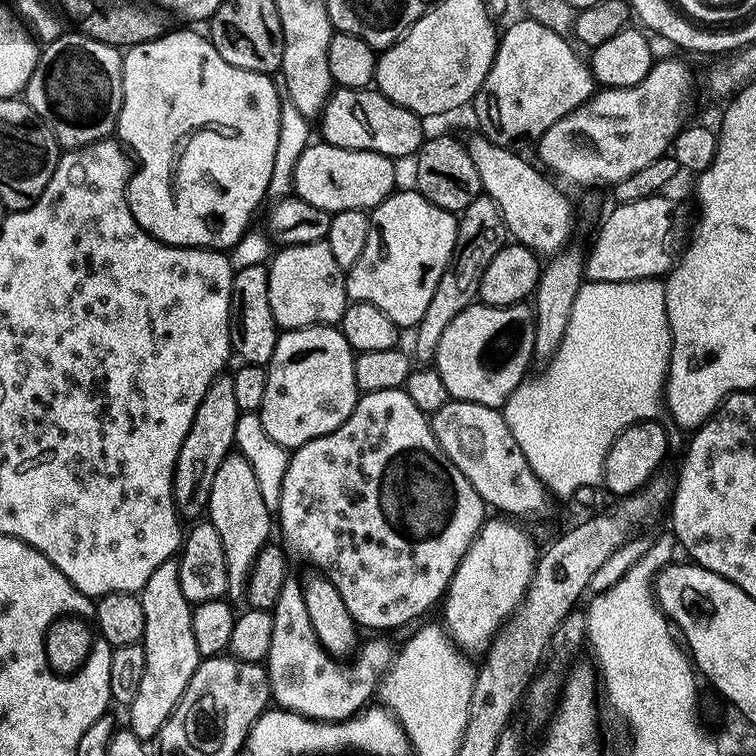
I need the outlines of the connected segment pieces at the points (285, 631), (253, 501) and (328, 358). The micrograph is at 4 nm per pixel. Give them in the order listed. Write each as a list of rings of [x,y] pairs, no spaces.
[[[290,576],[288,578],[288,580],[283,584],[282,586],[282,593],[279,594],[278,596],[278,600],[276,601],[275,603],[275,606],[274,608],[272,609],[272,621],[274,622],[274,631],[273,633],[271,634],[271,644],[270,644],[270,650],[268,651],[268,659],[266,661],[266,667],[267,667],[267,670],[268,670],[268,684],[271,686],[271,692],[272,692],[272,695],[271,697],[273,698],[273,701],[279,706],[279,707],[282,707],[284,708],[285,711],[290,711],[290,712],[296,712],[298,713],[300,716],[306,716],[306,717],[310,717],[312,719],[316,719],[316,720],[320,720],[324,723],[336,723],[340,720],[348,720],[349,717],[351,717],[352,715],[357,715],[371,700],[369,700],[370,696],[372,695],[372,697],[377,693],[377,690],[379,689],[380,687],[380,681],[383,680],[384,678],[384,675],[388,673],[388,667],[390,665],[392,665],[392,661],[394,659],[394,648],[391,648],[390,645],[387,644],[386,641],[384,640],[368,640],[365,642],[364,644],[364,641],[363,643],[361,643],[359,645],[359,648],[358,648],[358,651],[355,653],[355,656],[354,656],[354,659],[350,662],[353,664],[350,664],[348,665],[348,662],[341,662],[339,659],[337,659],[337,657],[335,656],[332,656],[330,653],[328,653],[328,651],[326,649],[324,649],[321,644],[318,642],[318,638],[317,638],[317,635],[314,634],[314,628],[312,626],[310,626],[310,620],[309,620],[309,616],[304,614],[304,590],[303,590],[303,583],[298,579],[296,580],[296,577],[294,576]]]
[[[239,450],[229,452],[215,471],[207,504],[206,520],[214,526],[214,530],[218,530],[218,538],[226,562],[227,595],[233,601],[243,601],[248,591],[250,570],[258,554],[270,543],[271,536],[268,535],[271,534],[272,528],[274,532],[274,512],[266,506],[266,498],[262,498],[262,490],[258,490],[258,478],[254,474],[254,466],[246,462],[246,458]]]
[[[315,324],[305,328],[290,328],[281,331],[276,337],[274,354],[268,359],[266,378],[266,398],[262,398],[262,406],[258,413],[266,434],[283,448],[295,450],[314,438],[322,438],[346,418],[354,410],[358,399],[358,389],[354,378],[354,362],[356,361],[350,342],[341,334],[339,327],[330,324]]]

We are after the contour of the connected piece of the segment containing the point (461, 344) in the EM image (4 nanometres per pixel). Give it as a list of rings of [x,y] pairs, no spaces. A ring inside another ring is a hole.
[[[473,302],[438,338],[434,357],[434,367],[442,374],[449,397],[453,400],[478,402],[482,406],[503,409],[504,403],[514,394],[514,390],[529,375],[528,367],[534,364],[536,355],[536,313],[527,303],[511,304],[505,308],[495,308],[483,302]]]

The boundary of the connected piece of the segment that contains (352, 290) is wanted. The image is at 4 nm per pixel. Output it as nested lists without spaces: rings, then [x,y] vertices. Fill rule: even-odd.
[[[401,190],[393,191],[392,195],[387,196],[381,204],[376,208],[371,209],[368,221],[370,222],[370,238],[366,238],[366,250],[362,250],[362,258],[358,258],[358,262],[354,262],[354,266],[347,269],[346,283],[348,286],[348,299],[355,302],[361,300],[370,306],[378,306],[378,310],[382,310],[382,314],[386,314],[386,318],[390,318],[396,324],[396,327],[401,330],[415,329],[419,324],[422,314],[426,314],[426,306],[430,306],[430,298],[433,297],[435,290],[438,287],[438,280],[446,270],[448,259],[451,257],[451,252],[454,250],[457,217],[453,213],[442,210],[438,206],[434,206],[434,202],[430,202],[422,193],[409,190],[409,192],[400,192]]]

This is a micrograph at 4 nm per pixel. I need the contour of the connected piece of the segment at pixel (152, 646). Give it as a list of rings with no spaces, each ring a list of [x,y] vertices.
[[[179,559],[162,562],[146,586],[140,591],[142,614],[146,618],[144,639],[145,670],[138,683],[137,696],[127,705],[127,727],[135,736],[145,742],[151,741],[162,730],[170,714],[178,706],[194,670],[201,662],[200,651],[194,642],[192,625],[193,605],[189,604],[186,594],[182,594],[182,582],[178,578]]]

